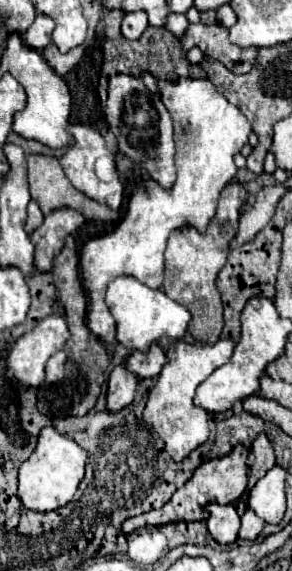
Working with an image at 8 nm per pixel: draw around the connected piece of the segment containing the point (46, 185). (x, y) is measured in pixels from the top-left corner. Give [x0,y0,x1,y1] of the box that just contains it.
[27,155,119,221]

